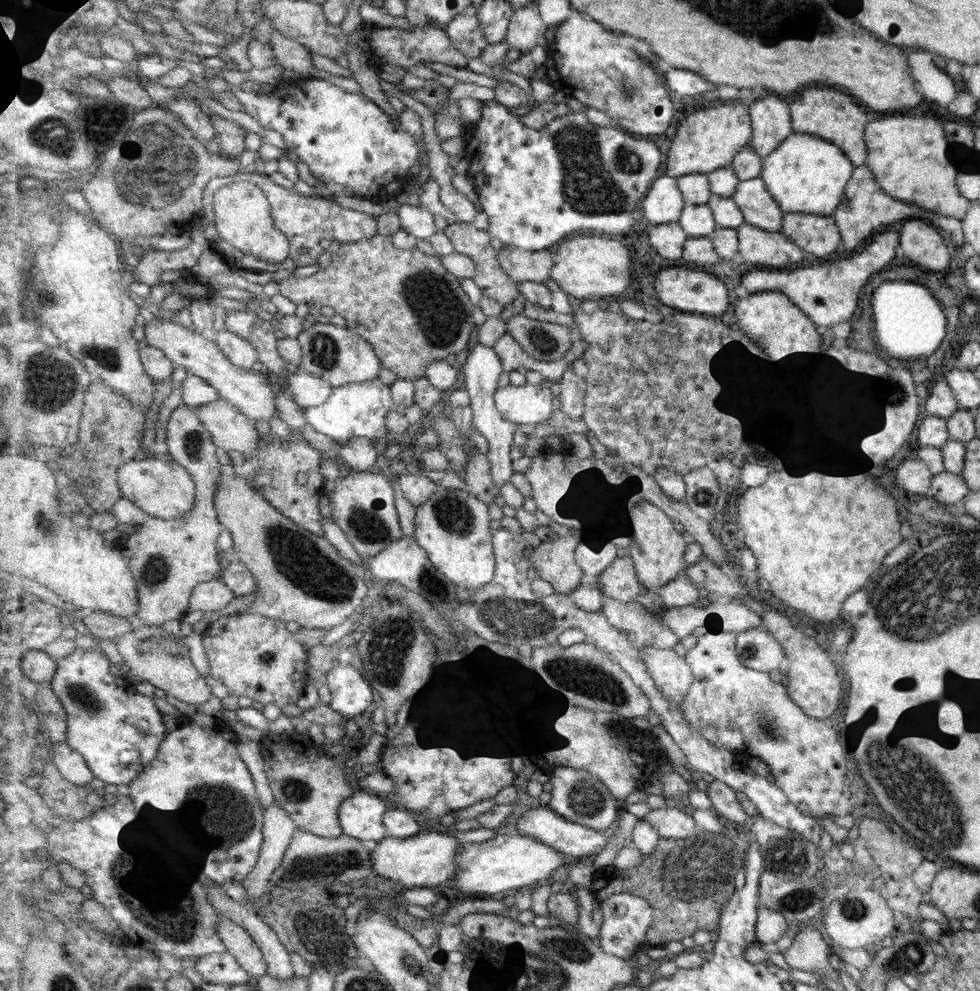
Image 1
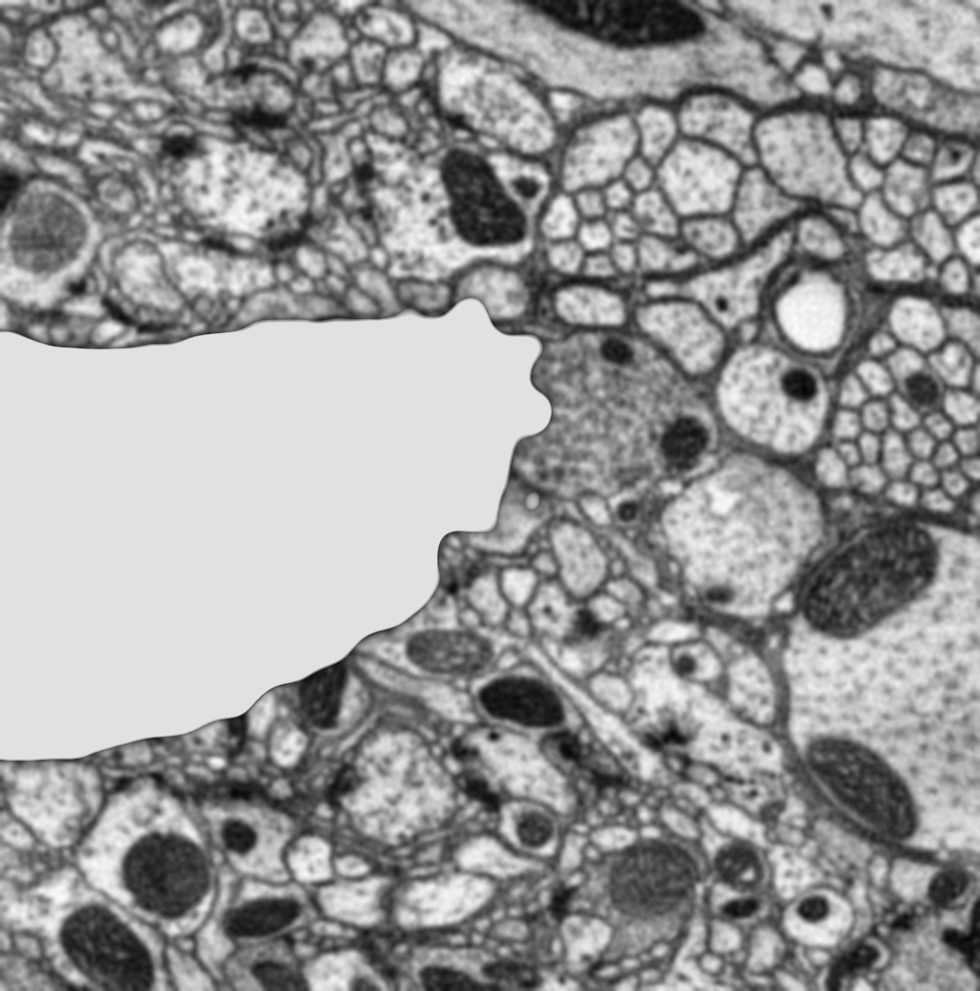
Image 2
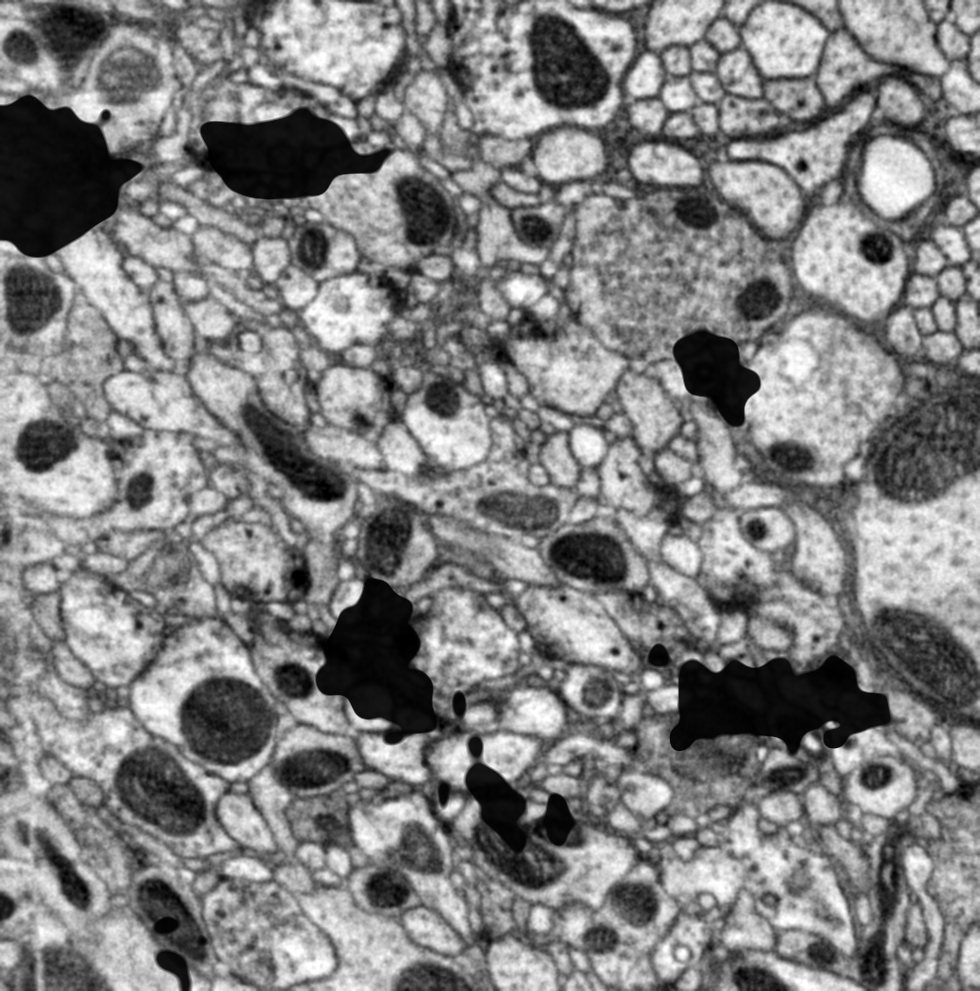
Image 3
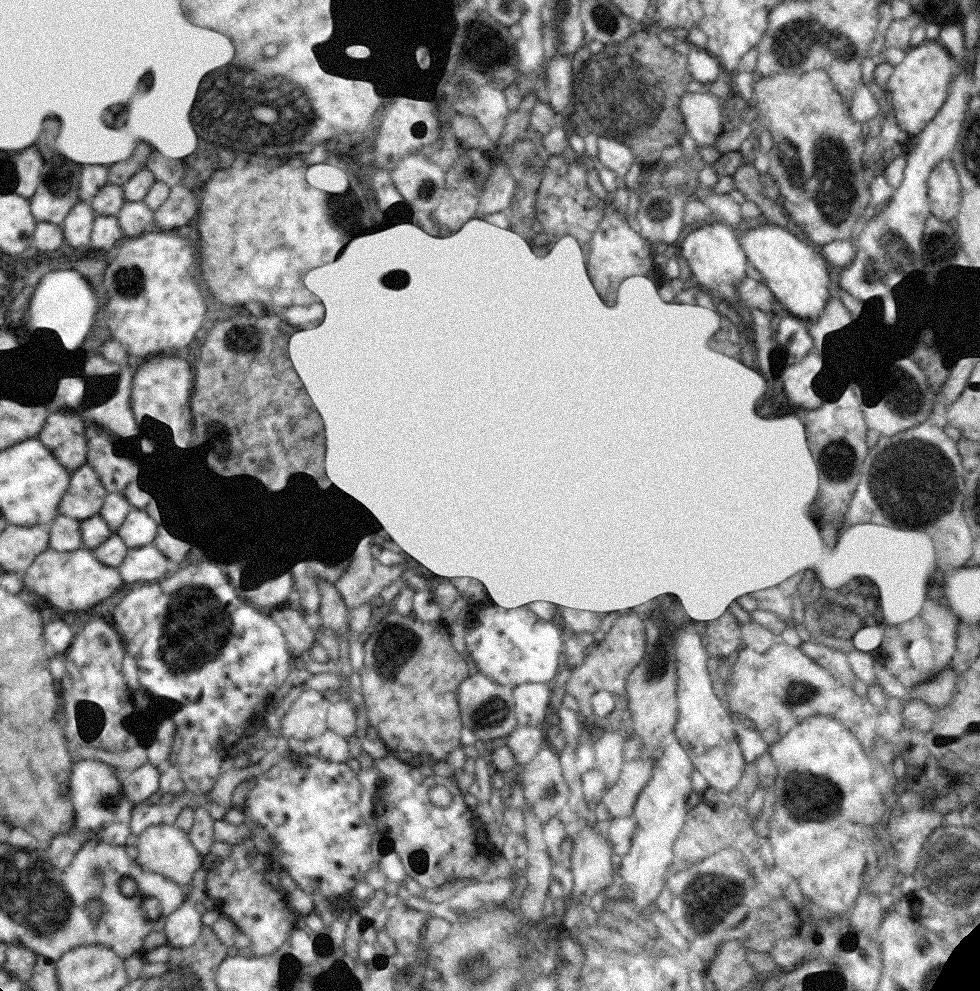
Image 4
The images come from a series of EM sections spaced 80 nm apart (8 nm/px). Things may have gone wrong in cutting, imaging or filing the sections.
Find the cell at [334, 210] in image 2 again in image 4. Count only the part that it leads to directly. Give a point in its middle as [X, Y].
[304, 718]

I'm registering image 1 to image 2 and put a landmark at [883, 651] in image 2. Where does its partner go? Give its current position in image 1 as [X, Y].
[950, 658]

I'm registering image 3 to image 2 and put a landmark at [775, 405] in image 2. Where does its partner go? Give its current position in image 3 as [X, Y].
[850, 272]

